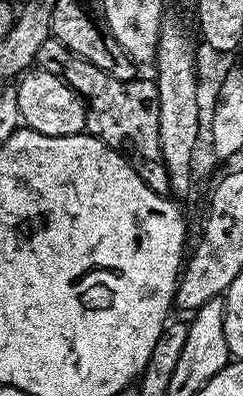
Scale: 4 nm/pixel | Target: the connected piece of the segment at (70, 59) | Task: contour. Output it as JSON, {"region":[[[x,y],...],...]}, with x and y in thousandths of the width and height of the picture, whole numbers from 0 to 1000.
{"region":[[[214,88],[165,109],[165,129],[148,129],[140,141],[140,164],[230,189],[230,199],[263,199],[321,235],[337,268],[354,273],[350,333],[477,379],[551,424],[560,442],[576,442],[576,452],[593,452],[593,462],[642,482],[642,492],[704,495],[691,422],[675,422],[675,391],[658,391],[658,240],[646,202],[461,199],[444,179],[412,179],[412,169],[362,159],[362,149],[280,129],[280,119],[263,119],[263,109]]]}

